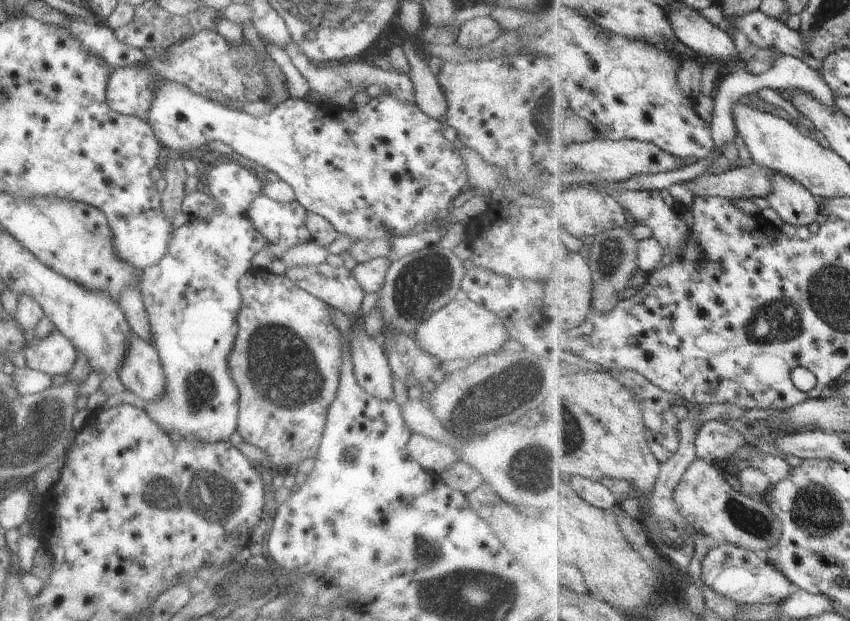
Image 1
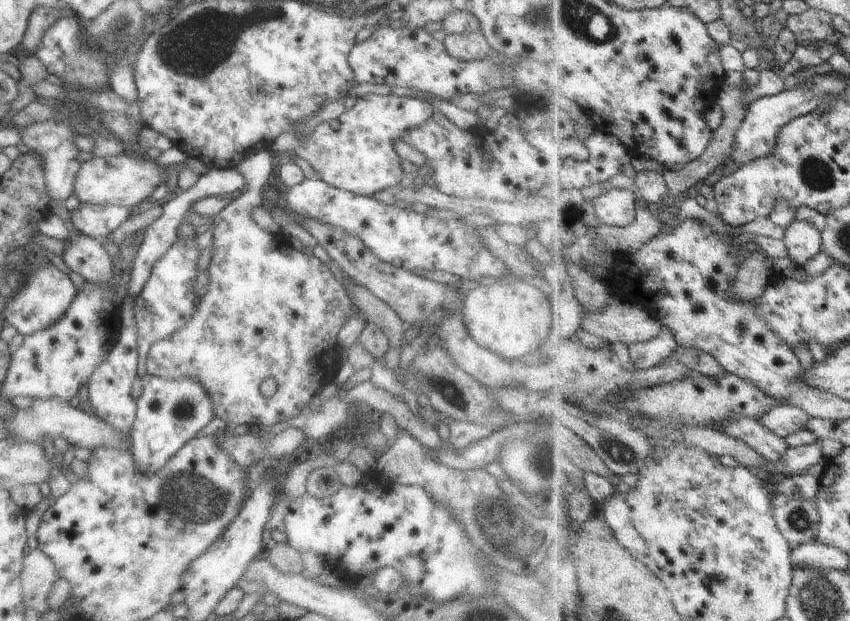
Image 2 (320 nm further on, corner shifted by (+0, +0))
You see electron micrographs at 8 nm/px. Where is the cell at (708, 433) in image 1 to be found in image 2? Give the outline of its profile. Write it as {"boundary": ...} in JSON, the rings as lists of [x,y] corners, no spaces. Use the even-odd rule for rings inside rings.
{"boundary":[[[779,405],[767,412],[765,416],[761,416],[759,422],[762,422],[763,426],[773,430],[781,438],[785,438],[793,433],[807,430],[809,421],[812,418],[802,408],[792,407],[791,405]]]}

